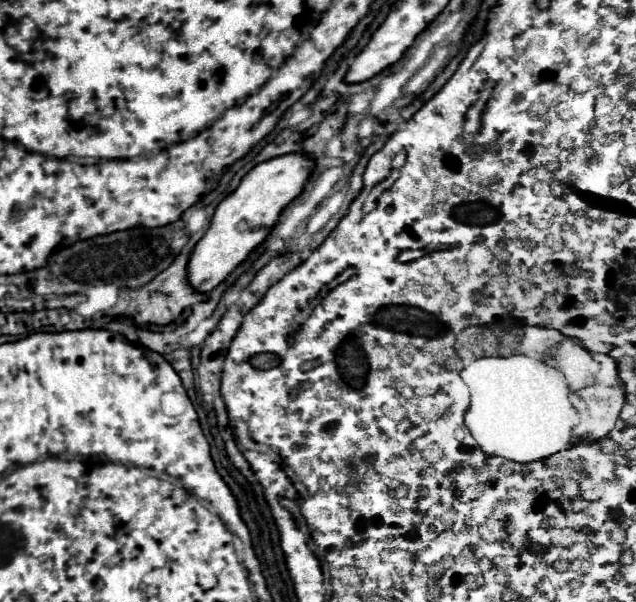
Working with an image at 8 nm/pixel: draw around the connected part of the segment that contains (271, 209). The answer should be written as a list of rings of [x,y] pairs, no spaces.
[[[283,155],[283,157],[275,157],[269,161],[263,161],[259,165],[255,165],[239,183],[239,187],[229,193],[217,207],[211,219],[211,225],[207,229],[207,233],[197,241],[197,245],[193,247],[191,255],[189,255],[189,263],[187,263],[187,281],[193,287],[193,291],[197,293],[209,293],[213,291],[241,261],[247,259],[247,255],[267,237],[267,233],[271,231],[271,227],[277,223],[279,219],[279,211],[283,207],[287,207],[297,195],[301,195],[301,191],[305,189],[307,177],[313,169],[313,163],[307,163],[307,159],[299,159],[299,155]]]

